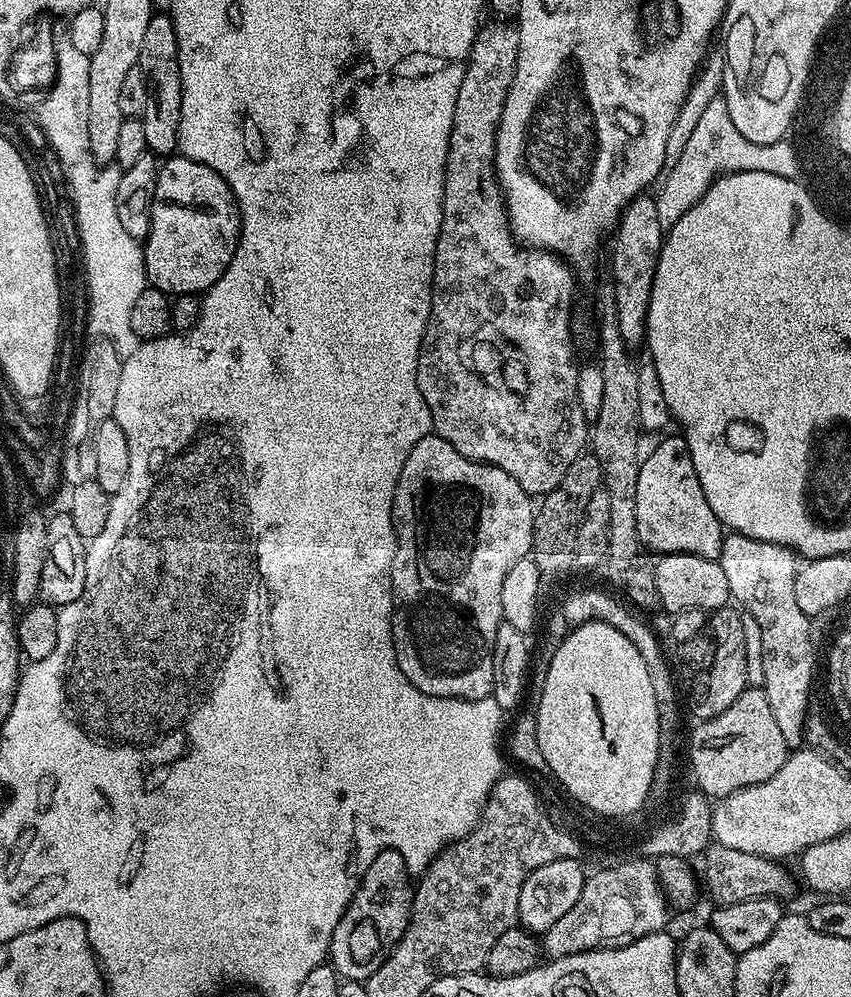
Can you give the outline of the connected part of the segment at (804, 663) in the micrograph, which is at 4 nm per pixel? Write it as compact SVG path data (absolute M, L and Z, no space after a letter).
M729 531L724 537L719 561L730 582L732 600L740 600L739 607L747 615L753 616L762 630L762 674L766 702L770 702L770 710L774 710L774 719L782 729L782 738L786 738L789 749L799 749L805 743L804 729L810 715L808 699L812 696L812 671L816 668L816 652L812 649L812 632L808 629L810 617L798 610L798 601L794 598L797 553L790 548L783 548L781 544L762 542L758 538L743 536L740 532Z

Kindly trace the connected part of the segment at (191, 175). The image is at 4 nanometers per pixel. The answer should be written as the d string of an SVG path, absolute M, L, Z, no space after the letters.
M173 154L159 165L156 173L156 185L154 186L154 194L152 195L152 213L150 214L150 230L148 231L148 239L143 241L144 250L144 274L147 283L151 287L162 290L171 294L173 297L186 296L189 294L203 294L208 288L218 282L218 278L225 270L228 269L230 258L234 258L234 250L236 243L240 240L240 208L236 204L234 194L230 190L230 186L224 181L214 170L210 170L210 166L194 162L190 158L179 154Z

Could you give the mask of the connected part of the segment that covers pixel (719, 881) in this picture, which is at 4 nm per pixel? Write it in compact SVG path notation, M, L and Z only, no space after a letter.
M713 843L704 849L702 861L704 860L704 876L702 872L702 884L708 887L712 895L712 904L733 904L739 900L753 900L770 896L773 898L785 898L795 890L798 880L783 867L783 863L770 860L766 856L758 854L746 854L742 850L730 850L730 846L722 846Z

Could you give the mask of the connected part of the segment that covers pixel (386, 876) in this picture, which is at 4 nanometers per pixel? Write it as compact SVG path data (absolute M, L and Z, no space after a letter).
M382 850L370 870L361 876L350 906L342 914L338 926L334 926L334 938L330 949L330 963L336 969L337 976L344 980L366 981L386 962L393 946L402 938L412 913L413 881L402 854Z

